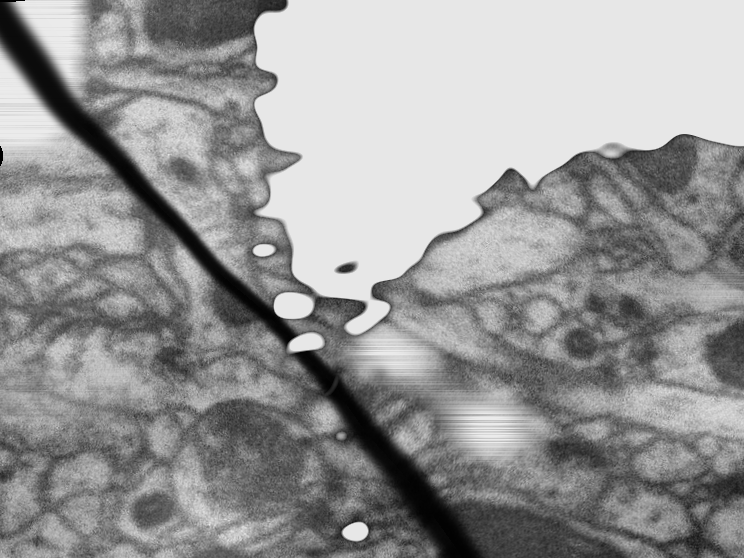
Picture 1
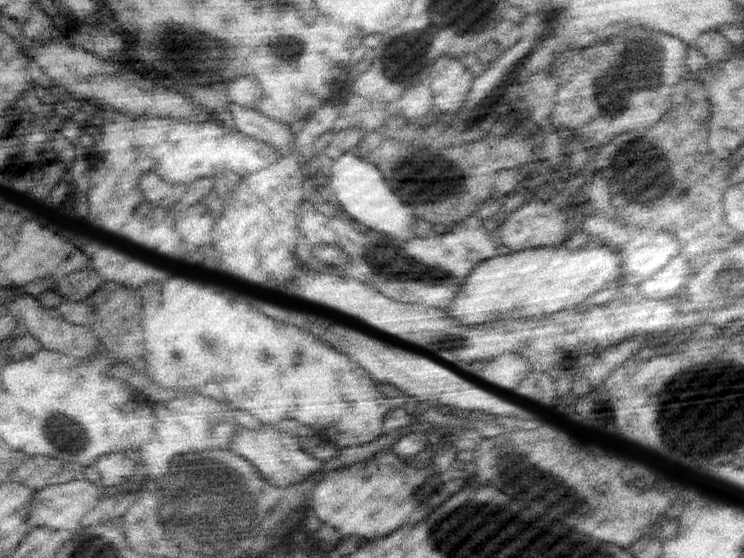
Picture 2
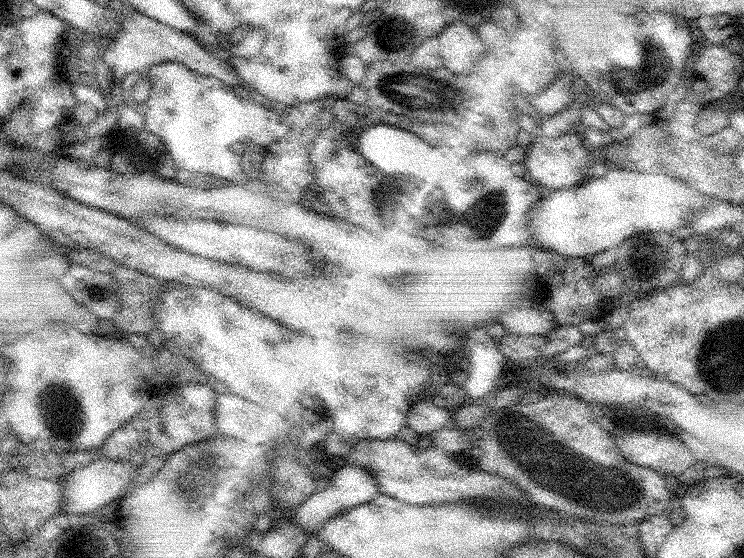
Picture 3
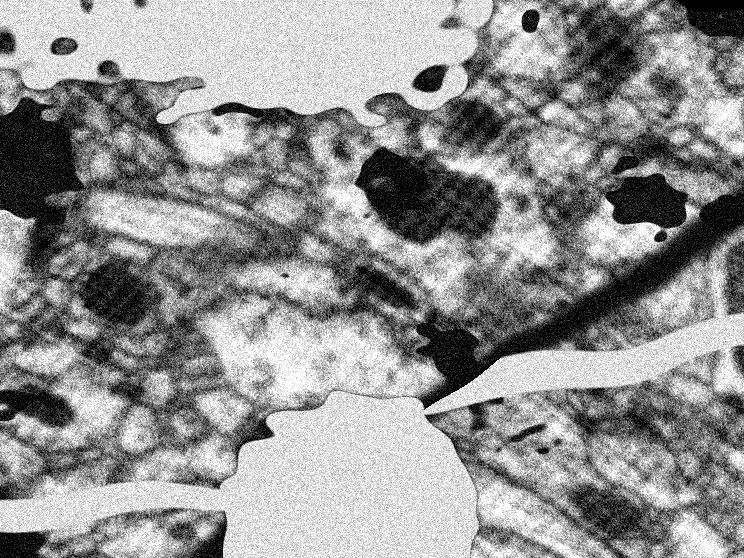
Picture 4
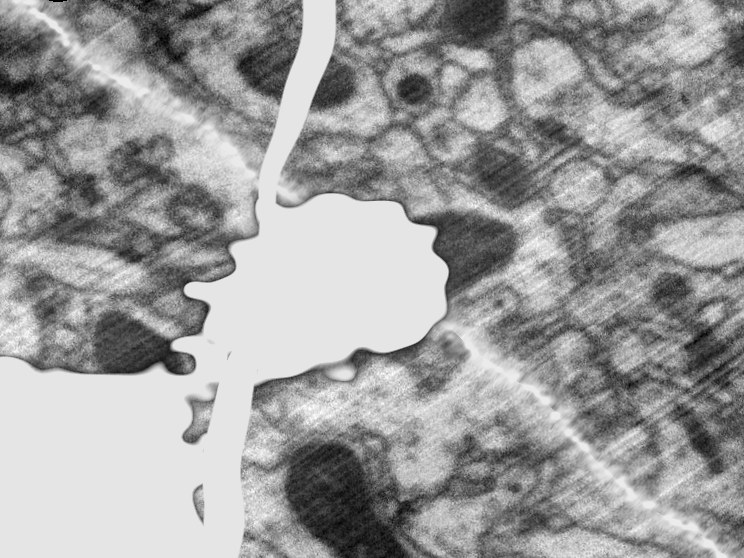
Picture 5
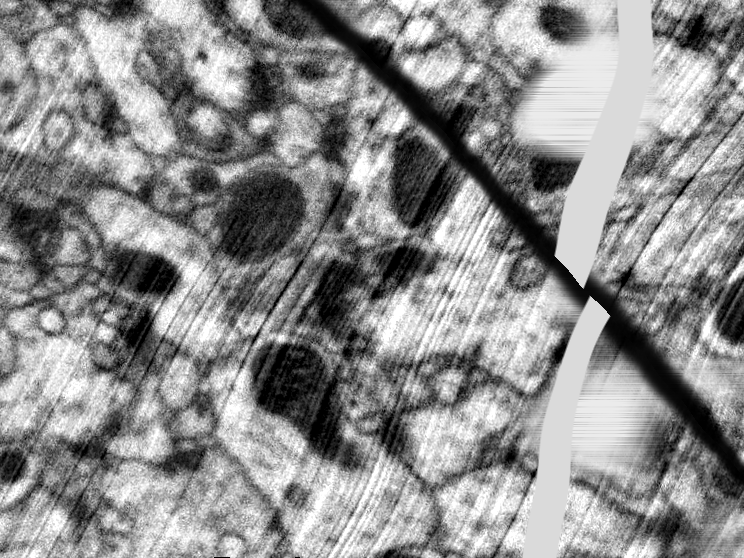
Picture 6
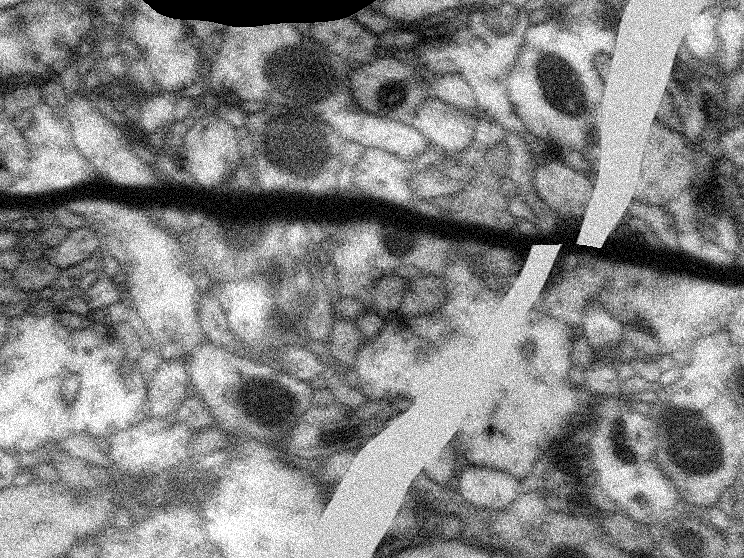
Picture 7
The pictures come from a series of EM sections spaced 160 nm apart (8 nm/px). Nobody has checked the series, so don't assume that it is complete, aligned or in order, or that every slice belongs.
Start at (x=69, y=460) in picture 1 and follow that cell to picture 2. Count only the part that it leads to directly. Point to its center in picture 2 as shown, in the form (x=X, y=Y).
(x=63, y=507)

